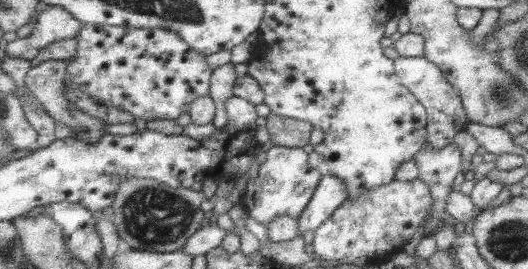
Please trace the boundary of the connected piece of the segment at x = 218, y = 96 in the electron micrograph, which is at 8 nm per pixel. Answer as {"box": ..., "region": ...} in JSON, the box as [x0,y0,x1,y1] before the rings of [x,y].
{"box":[211,63,238,128],"region":[[[232,63],[215,68],[214,70],[211,79],[211,94],[217,103],[217,114],[213,121],[217,128],[224,127],[228,123],[227,99],[234,95],[234,86],[238,78],[238,73],[236,73]]]}

